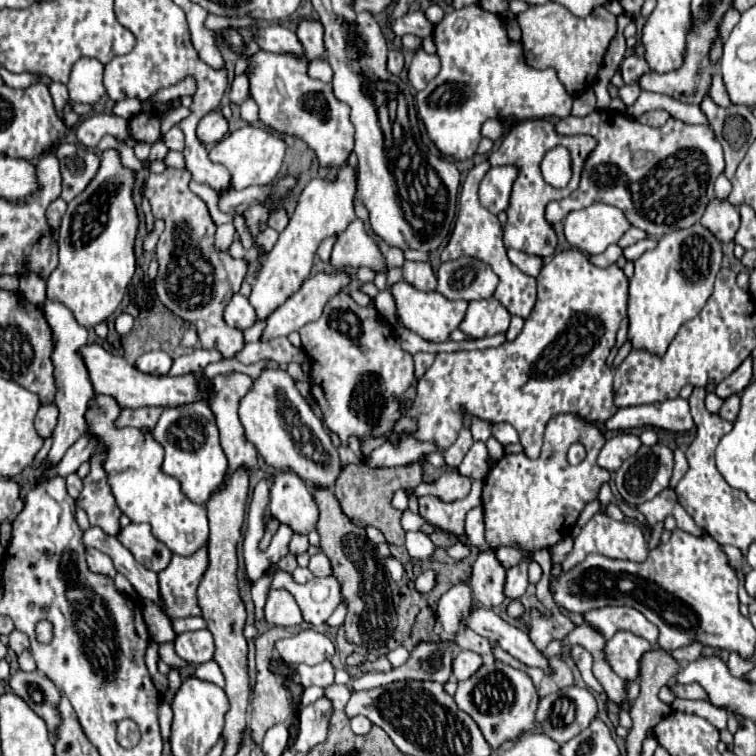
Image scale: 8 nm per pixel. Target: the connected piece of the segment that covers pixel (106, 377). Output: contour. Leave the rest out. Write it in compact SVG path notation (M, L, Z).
M97 343L83 345L83 349L79 349L79 355L83 357L83 361L87 365L89 379L93 383L95 393L115 397L115 401L121 407L131 407L131 409L151 407L151 405L177 407L177 405L183 405L183 403L201 401L201 393L197 391L197 375L181 375L181 377L147 375L147 373L141 373L139 369L135 369L133 365L129 365L123 357L105 351Z

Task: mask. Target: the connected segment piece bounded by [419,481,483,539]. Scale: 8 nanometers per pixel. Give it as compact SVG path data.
M473 481L473 491L459 501L443 503L439 497L419 497L419 513L421 517L447 533L453 539L459 539L465 533L465 515L475 505L481 505L481 489L483 481Z

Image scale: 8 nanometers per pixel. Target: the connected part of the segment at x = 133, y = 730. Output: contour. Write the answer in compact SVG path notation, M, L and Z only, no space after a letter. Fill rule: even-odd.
M123 719L117 727L117 743L121 747L135 747L139 743L139 727L133 719Z

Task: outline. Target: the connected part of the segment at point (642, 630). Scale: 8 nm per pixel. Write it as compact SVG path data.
M609 605L589 611L585 615L585 621L597 631L601 631L605 639L613 637L613 633L619 629L627 629L639 637L645 637L651 645L657 645L657 627L637 609Z

